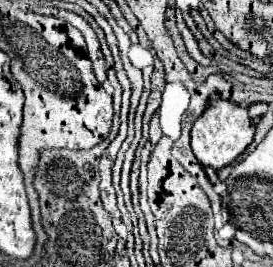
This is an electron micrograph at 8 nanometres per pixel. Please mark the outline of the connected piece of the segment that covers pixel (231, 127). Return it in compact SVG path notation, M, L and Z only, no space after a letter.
M217 100L215 106L209 106L195 120L193 130L191 130L191 148L203 166L221 170L223 166L233 164L245 152L245 148L253 140L253 134L255 134L255 122L249 118L247 108L231 100Z

